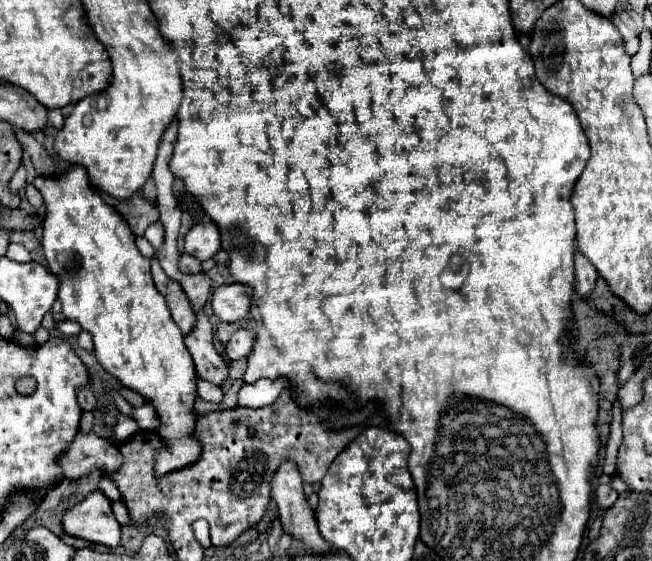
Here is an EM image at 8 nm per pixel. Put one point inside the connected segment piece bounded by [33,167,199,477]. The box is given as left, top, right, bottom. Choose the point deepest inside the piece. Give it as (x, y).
(105, 285)

